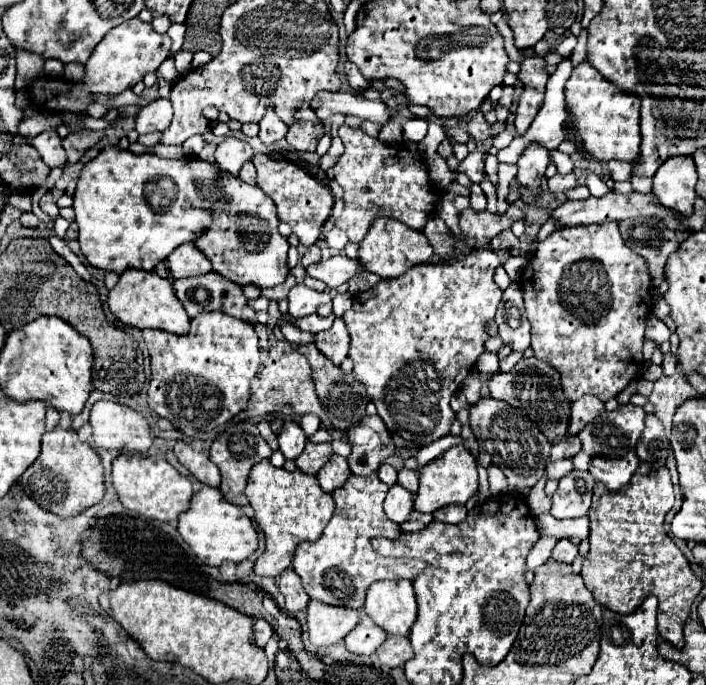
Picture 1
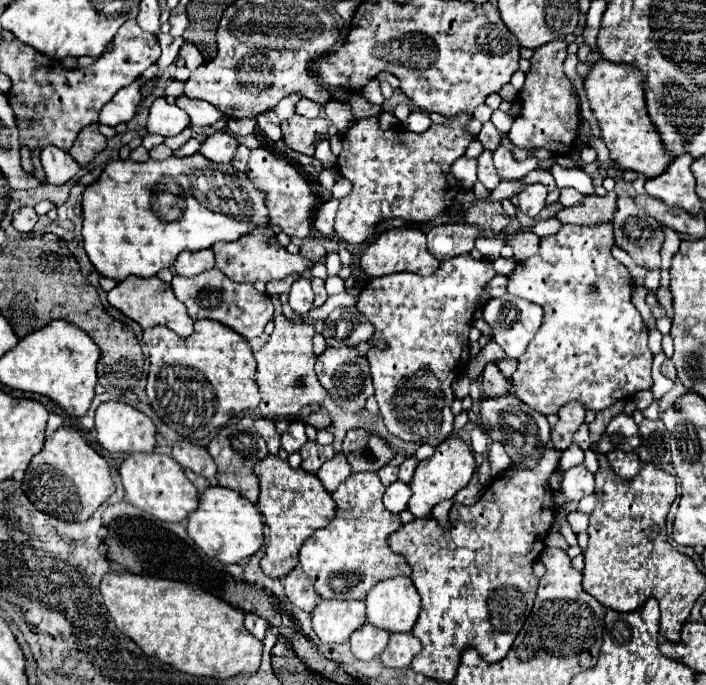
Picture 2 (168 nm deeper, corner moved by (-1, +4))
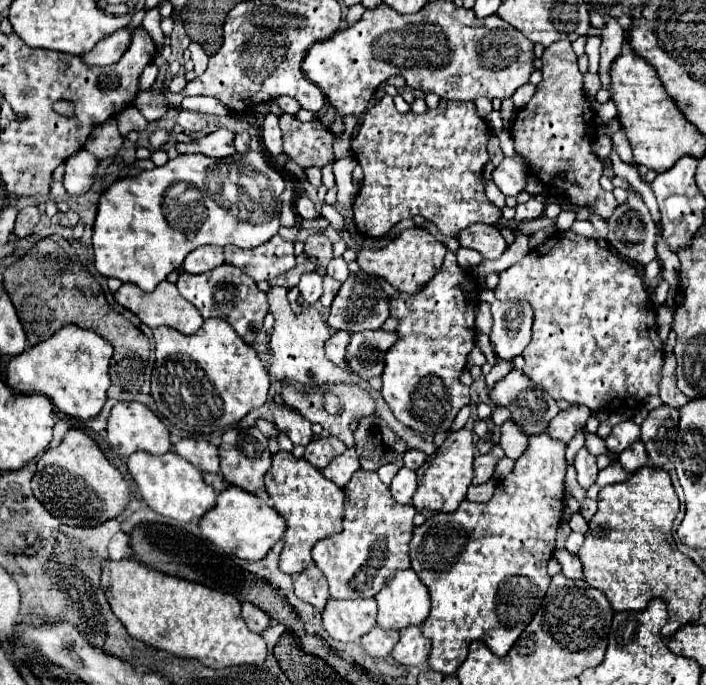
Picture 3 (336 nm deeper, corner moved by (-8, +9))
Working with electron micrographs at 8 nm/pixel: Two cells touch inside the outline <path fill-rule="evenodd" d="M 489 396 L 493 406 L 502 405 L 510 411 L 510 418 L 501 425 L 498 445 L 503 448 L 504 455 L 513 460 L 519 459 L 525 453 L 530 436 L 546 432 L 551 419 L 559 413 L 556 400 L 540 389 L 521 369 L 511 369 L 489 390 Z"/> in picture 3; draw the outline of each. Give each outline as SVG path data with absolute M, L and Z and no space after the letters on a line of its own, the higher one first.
M511 369L501 381L499 380L494 385L493 389L489 390L489 396L493 406L502 405L507 407L512 421L524 429L524 432L527 432L529 436L546 432L551 419L559 413L556 400L547 392L544 392L543 389L540 389L521 369Z
M512 418L507 419L500 428L498 445L503 448L504 455L513 460L519 459L527 450L530 436L524 429L516 425Z

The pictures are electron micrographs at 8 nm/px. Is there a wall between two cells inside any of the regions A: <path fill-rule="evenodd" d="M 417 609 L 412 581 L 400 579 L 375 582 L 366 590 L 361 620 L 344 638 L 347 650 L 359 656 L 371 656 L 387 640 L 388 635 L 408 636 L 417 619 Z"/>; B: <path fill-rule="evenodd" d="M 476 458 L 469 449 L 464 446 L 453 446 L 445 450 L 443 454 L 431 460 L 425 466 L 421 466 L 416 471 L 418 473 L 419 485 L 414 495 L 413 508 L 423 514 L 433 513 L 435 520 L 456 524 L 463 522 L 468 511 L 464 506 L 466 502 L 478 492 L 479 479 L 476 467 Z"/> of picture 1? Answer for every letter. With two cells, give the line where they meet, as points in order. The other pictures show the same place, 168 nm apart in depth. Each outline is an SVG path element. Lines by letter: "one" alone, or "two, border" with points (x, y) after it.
A: two, border (363, 614), (369, 617), (387, 635)
B: two, border (463, 505), (454, 503), (442, 505), (434, 513)

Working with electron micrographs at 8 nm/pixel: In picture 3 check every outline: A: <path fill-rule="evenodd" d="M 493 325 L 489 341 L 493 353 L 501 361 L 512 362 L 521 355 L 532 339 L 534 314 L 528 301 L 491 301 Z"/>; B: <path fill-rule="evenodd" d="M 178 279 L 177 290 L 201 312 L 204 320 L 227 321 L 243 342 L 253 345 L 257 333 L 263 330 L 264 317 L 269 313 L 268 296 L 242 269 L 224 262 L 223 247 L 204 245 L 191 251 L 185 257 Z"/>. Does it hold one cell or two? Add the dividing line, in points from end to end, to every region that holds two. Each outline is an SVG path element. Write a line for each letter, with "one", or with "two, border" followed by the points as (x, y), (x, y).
A: one
B: two, border (223, 261), (221, 264), (205, 272), (191, 273), (184, 269), (182, 270)

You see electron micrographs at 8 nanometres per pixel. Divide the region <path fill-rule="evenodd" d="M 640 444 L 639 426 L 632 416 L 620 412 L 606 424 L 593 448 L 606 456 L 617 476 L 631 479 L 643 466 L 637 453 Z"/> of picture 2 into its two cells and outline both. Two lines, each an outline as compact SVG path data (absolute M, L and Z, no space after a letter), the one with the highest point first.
M620 412L606 424L593 448L598 454L606 455L611 450L637 451L640 444L639 426L632 416Z
M611 450L606 453L609 465L620 478L631 479L640 471L643 462L640 461L637 451Z

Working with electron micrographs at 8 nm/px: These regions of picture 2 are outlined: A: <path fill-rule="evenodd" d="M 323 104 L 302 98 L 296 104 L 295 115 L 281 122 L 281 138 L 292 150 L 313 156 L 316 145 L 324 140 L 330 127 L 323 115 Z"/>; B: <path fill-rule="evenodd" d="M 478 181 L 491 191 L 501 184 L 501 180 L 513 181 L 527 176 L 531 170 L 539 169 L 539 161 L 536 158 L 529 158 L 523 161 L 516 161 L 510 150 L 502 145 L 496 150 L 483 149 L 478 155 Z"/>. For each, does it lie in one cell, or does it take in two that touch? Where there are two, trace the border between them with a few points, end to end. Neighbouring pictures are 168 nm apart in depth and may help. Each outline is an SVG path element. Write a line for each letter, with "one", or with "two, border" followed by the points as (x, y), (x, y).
A: two, border (295, 114), (300, 113), (311, 118), (322, 115)
B: two, border (493, 151), (492, 164), (501, 179)

